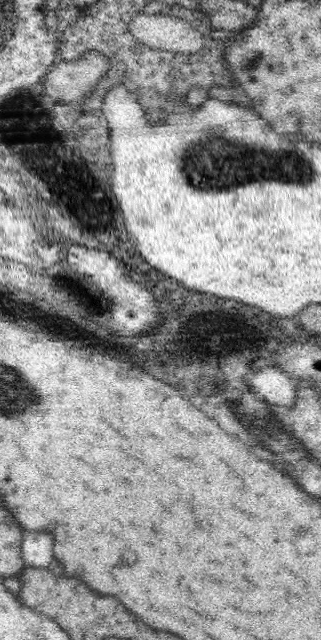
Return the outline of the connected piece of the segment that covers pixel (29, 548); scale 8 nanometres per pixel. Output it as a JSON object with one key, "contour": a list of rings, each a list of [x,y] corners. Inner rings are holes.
{"contour":[[[22,531],[22,559],[27,566],[45,568],[53,562],[53,534],[51,532]]]}

